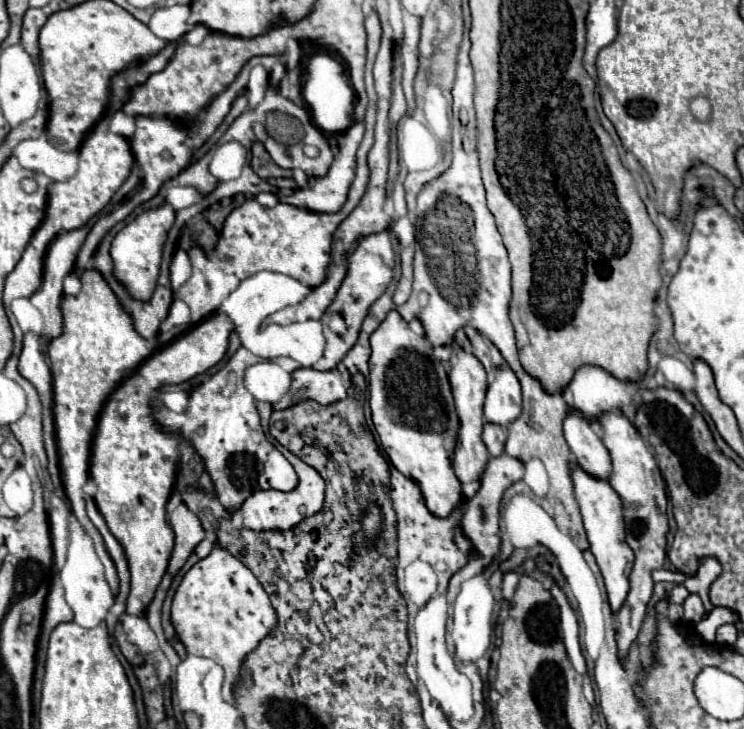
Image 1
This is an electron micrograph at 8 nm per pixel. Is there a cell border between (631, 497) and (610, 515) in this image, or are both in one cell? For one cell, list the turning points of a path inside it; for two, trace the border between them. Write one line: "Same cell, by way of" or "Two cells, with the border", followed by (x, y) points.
Two cells, with the border (607, 479), (621, 499), (625, 523), (625, 540), (634, 552), (634, 566), (629, 578), (630, 590), (628, 593)

